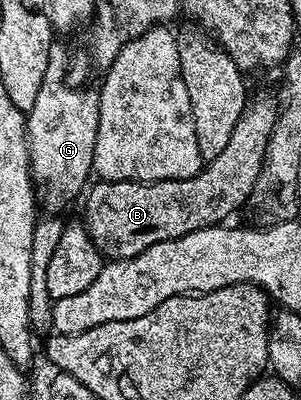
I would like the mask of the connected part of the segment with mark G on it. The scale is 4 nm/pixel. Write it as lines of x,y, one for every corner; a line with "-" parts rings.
55,41
49,50
47,70
37,100
35,105
31,105
25,120
25,132
29,138
29,170
33,172
33,181
44,206
46,203
49,209
61,209
57,207
86,190
93,171
95,137
99,133
99,94
96,90
80,91
72,87
65,80
68,71
69,51
61,41

